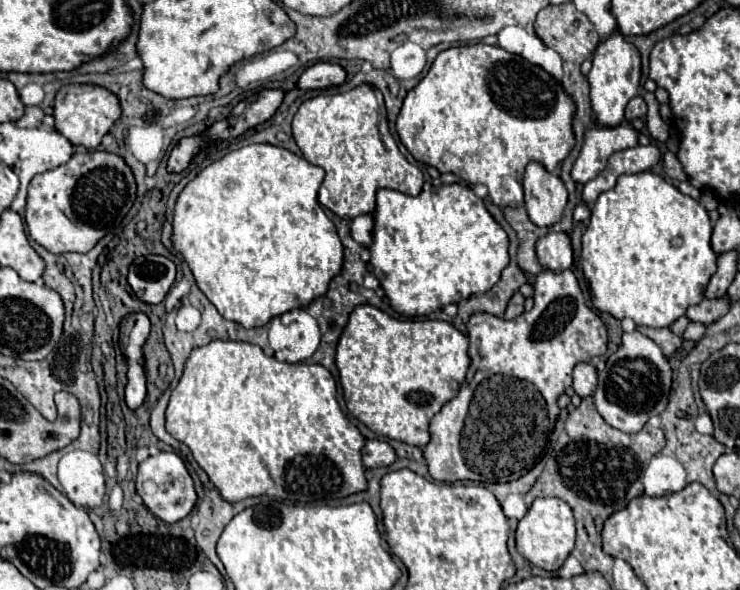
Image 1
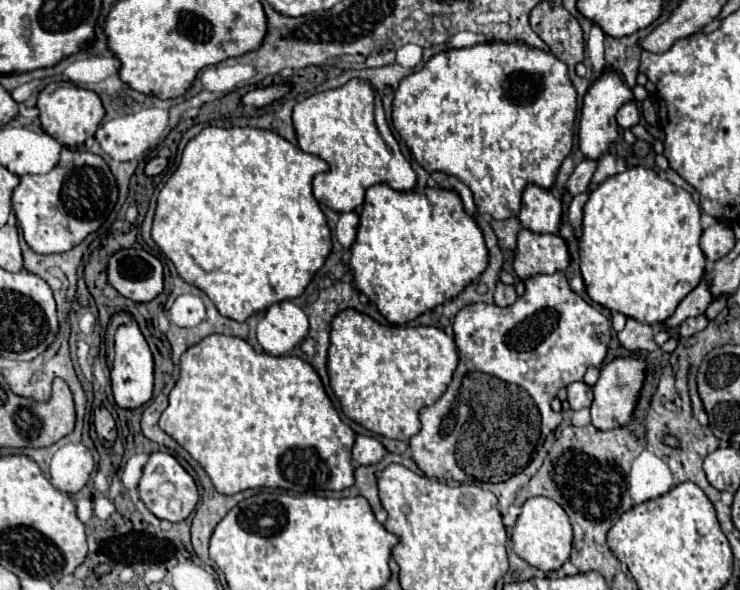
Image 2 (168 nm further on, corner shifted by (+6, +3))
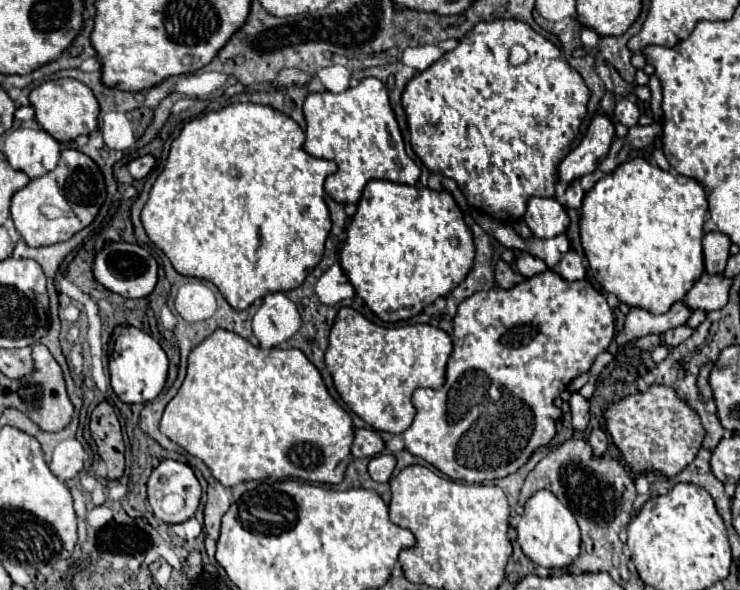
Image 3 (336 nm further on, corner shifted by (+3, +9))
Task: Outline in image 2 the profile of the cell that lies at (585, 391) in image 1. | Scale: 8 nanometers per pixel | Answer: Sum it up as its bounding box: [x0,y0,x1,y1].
[567,382,593,410]

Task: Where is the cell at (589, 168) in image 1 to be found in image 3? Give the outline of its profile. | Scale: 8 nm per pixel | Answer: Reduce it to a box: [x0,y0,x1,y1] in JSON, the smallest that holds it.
[560,180,584,208]

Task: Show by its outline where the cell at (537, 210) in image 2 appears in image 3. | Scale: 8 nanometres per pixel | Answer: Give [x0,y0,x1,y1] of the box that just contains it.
[524,198,570,238]

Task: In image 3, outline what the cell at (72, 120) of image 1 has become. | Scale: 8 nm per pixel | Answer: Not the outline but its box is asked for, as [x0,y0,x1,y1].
[30,78,98,142]

